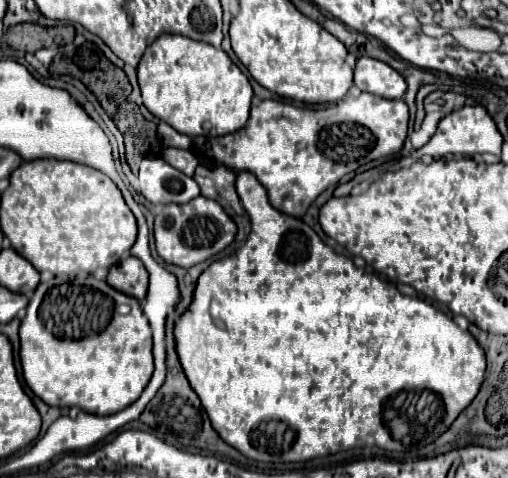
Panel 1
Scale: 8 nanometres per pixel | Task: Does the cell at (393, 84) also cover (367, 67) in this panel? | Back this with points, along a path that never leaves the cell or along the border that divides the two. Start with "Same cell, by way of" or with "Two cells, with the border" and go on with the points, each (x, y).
Same cell, by way of (378, 71)

